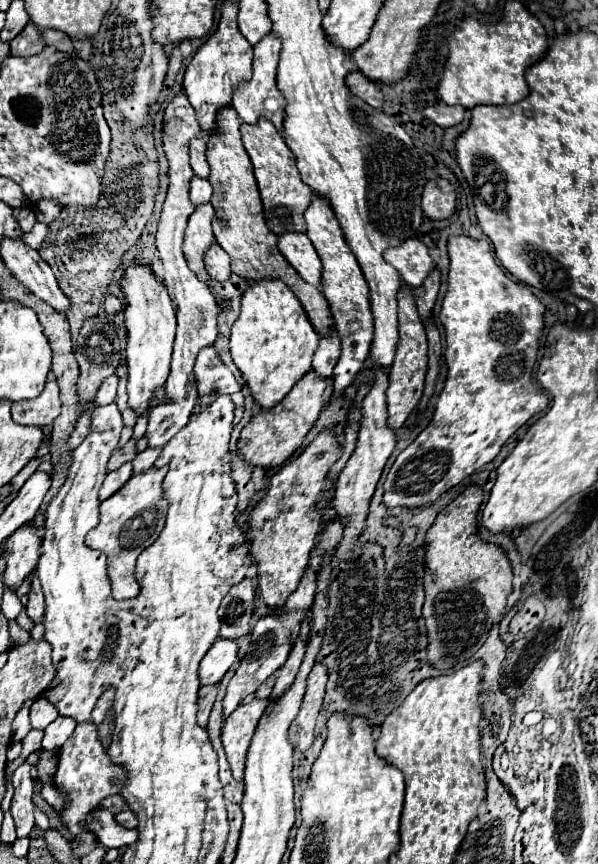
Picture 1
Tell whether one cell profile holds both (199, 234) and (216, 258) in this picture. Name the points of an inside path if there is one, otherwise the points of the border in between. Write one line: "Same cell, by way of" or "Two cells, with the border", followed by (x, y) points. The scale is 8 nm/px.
Two cells, with the border (210, 282), (208, 272), (205, 268), (204, 257), (207, 253), (207, 250), (216, 242)

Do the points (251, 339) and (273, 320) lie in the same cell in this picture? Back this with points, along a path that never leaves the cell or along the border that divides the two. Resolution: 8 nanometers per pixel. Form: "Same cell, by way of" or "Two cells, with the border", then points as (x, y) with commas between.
Same cell, by way of (255, 334)

